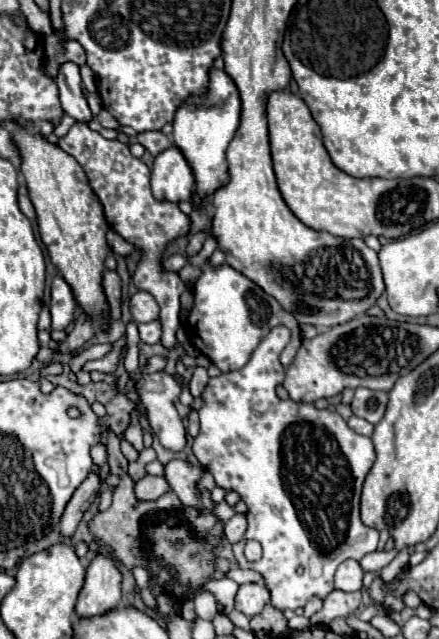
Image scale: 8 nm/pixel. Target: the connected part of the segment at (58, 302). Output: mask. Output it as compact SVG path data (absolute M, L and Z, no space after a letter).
M59 275L51 283L51 329L67 329L75 317L75 297Z

